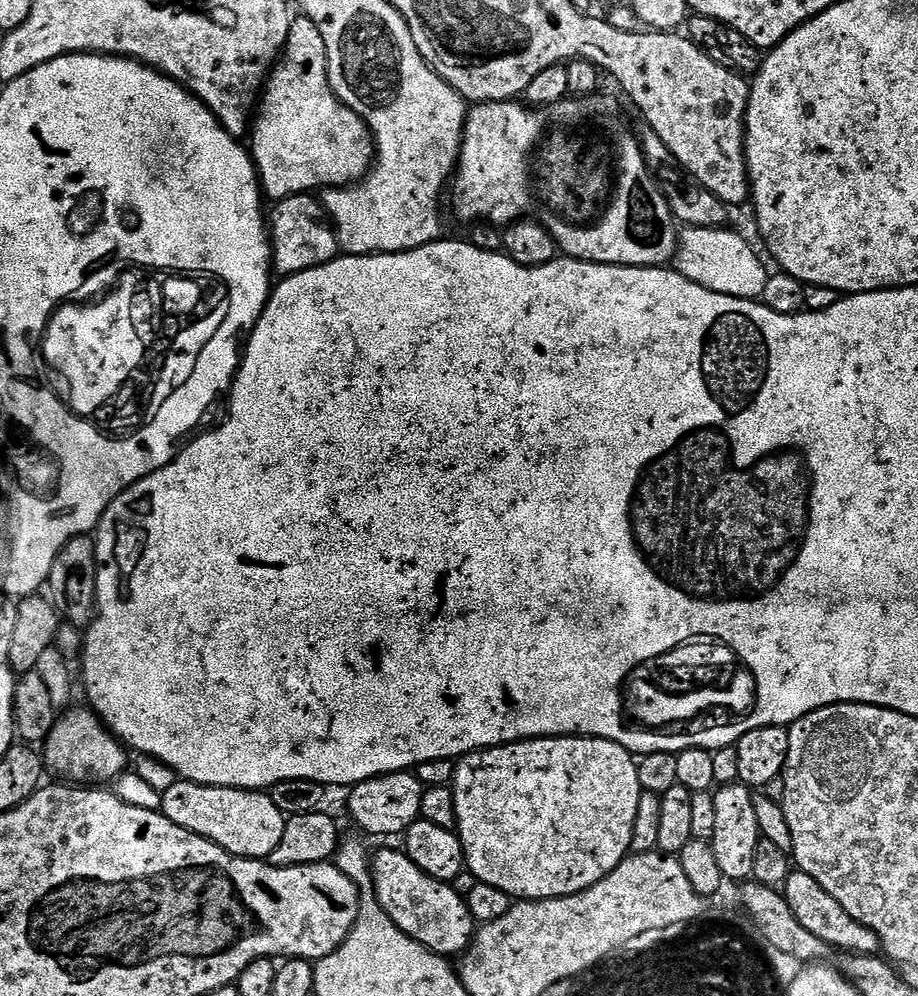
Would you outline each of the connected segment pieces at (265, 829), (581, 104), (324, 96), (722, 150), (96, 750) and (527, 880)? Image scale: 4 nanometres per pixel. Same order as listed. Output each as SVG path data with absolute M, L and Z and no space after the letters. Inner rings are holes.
M177 779L176 784L162 793L160 811L174 826L190 830L214 842L231 856L247 856L249 860L264 860L282 842L285 815L274 806L271 795L251 788L219 788L195 784L193 780Z
M593 94L587 98L565 98L559 100L557 104L552 104L549 108L537 110L512 100L477 103L475 106L469 107L464 118L464 140L460 144L460 163L456 165L454 179L450 184L450 200L452 196L452 208L456 211L457 218L485 220L488 224L509 226L515 224L516 221L533 216L553 236L553 242L565 257L585 260L591 264L624 264L627 268L659 268L667 265L676 254L678 221L673 216L656 178L647 168L643 150L637 140L637 133L632 128L628 129L627 122L620 117L619 106L614 101L607 100L606 97L600 95Z
M300 14L293 19L292 29L284 51L271 69L258 104L258 115L250 132L250 151L260 175L260 187L269 201L284 200L287 196L311 193L312 188L347 188L359 184L374 167L376 145L368 123L357 112L350 110L341 102L328 77L326 42L318 34L318 26L310 18Z
M588 18L584 20L584 28L576 31L576 37L578 46L582 46L582 50L588 50L588 60L603 69L607 75L609 72L620 83L621 90L644 115L643 123L653 128L684 171L696 178L706 190L727 206L749 203L744 119L748 109L750 84L745 77L718 66L718 62L711 60L701 48L694 46L691 40L668 30L645 30L626 34L623 30L614 30L603 19Z
M73 707L57 719L56 725L50 730L47 740L42 745L44 767L51 775L52 772L56 775L53 777L57 781L73 786L111 785L119 776L123 776L129 767L129 753L125 745L108 731L104 721L91 707L83 707Z
M538 736L535 740L518 740L515 744L499 744L497 748L482 748L456 760L456 773L450 785L454 794L456 811L455 833L462 842L464 863L479 883L506 890L517 901L553 900L573 896L594 886L606 874L610 874L629 855L634 834L634 817L638 815L638 798L641 786L638 782L637 757L618 742L603 740L600 736Z

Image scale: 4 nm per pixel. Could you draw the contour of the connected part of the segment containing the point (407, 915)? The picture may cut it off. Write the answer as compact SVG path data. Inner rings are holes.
M384 848L371 857L372 891L386 914L410 938L445 958L459 957L468 951L476 935L477 922L470 914L465 897L458 895L446 880L430 878L403 850Z

